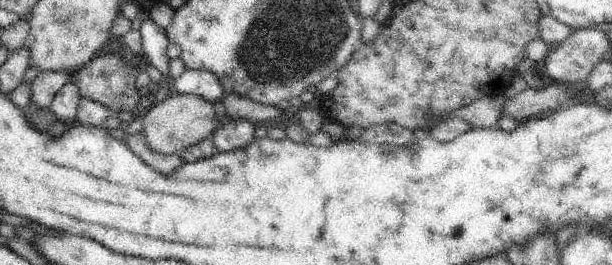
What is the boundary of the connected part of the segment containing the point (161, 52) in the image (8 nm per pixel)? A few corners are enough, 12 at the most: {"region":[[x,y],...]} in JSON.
{"region":[[145,21],[140,29],[142,51],[169,79],[166,31]]}

